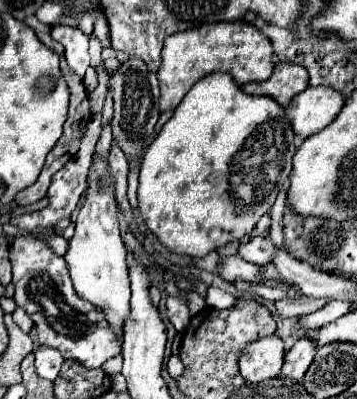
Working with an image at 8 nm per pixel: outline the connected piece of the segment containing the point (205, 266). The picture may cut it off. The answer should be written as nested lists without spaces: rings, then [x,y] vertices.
[[[216,251],[210,252],[202,259],[195,260],[194,265],[201,270],[208,270],[209,272],[217,272],[217,266],[221,262],[221,257]]]

